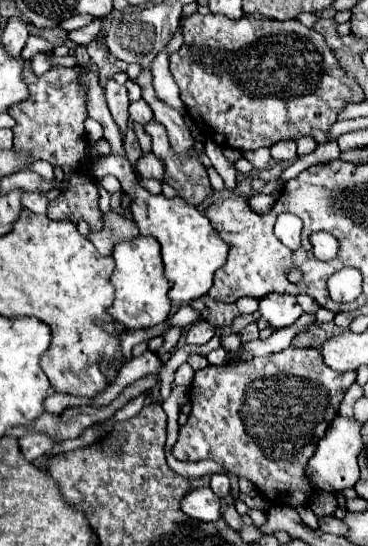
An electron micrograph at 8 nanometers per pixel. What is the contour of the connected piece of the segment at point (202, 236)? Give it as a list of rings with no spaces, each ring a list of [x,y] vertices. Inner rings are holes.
[[[94,63],[88,65],[78,65],[80,69],[80,87],[86,93],[86,105],[88,105],[88,117],[96,119],[104,127],[104,139],[112,145],[112,155],[102,157],[92,165],[92,173],[96,179],[100,175],[116,175],[118,181],[122,183],[122,191],[126,191],[134,201],[132,201],[132,219],[138,225],[140,235],[144,237],[156,237],[158,243],[162,245],[162,259],[164,259],[164,273],[172,281],[172,289],[168,291],[168,297],[174,303],[190,303],[202,295],[208,293],[212,287],[212,277],[214,271],[220,269],[226,263],[228,255],[228,245],[218,237],[218,233],[212,229],[210,221],[206,215],[202,215],[196,207],[188,205],[182,197],[166,199],[164,195],[152,195],[146,189],[142,189],[132,173],[132,163],[126,159],[124,145],[120,131],[106,107],[104,91],[98,81],[98,67]]]

